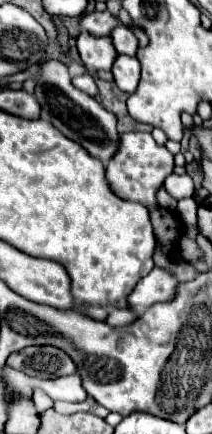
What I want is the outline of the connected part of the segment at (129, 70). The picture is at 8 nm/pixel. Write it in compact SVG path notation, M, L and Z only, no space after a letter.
M119 55L117 61L113 63L115 83L125 93L133 93L137 89L137 85L139 85L139 73L141 73L141 65L139 65L137 57Z

